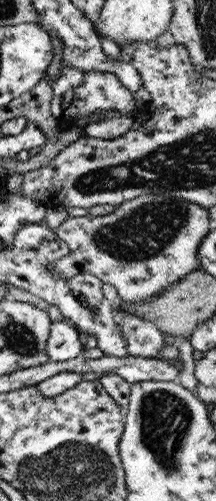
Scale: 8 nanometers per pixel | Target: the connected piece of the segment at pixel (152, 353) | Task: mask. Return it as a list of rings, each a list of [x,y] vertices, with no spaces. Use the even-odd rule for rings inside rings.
[[[114,307],[113,311],[123,316],[123,321],[118,327],[126,340],[128,354],[135,357],[156,358],[166,346],[163,333],[157,326],[145,318],[122,311],[119,307]]]

